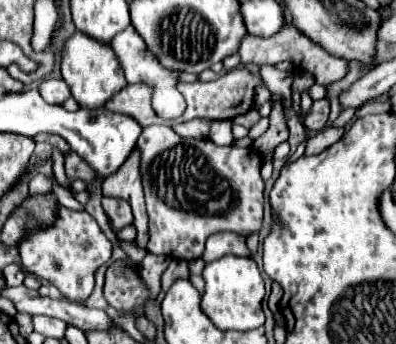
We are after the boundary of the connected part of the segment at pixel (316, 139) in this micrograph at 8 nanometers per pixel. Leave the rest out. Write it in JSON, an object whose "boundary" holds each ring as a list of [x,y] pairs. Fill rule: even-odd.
{"boundary":[[[321,129],[317,135],[309,137],[305,153],[307,155],[317,155],[317,153],[325,151],[327,147],[331,147],[335,141],[339,141],[341,137],[343,137],[343,131],[325,131],[325,129]]]}

